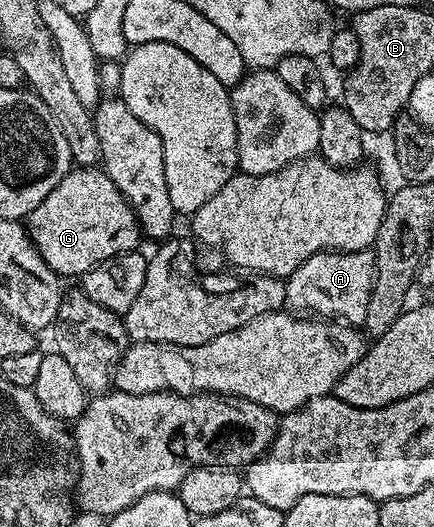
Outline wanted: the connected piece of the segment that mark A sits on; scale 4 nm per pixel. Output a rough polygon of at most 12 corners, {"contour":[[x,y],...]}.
{"contour":[[324,250],[285,279],[286,306],[355,328],[370,250]]}

